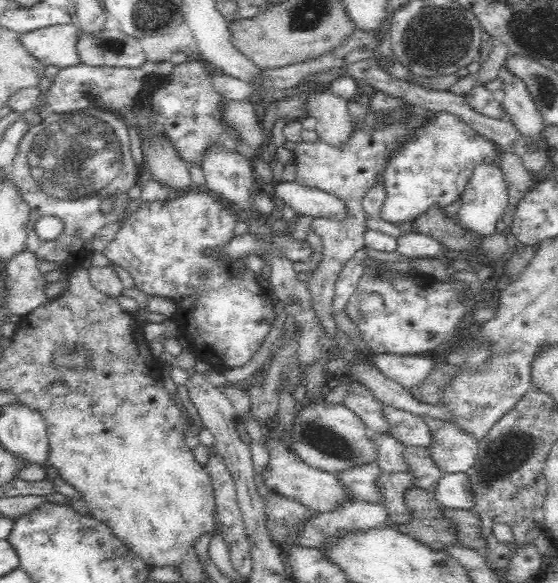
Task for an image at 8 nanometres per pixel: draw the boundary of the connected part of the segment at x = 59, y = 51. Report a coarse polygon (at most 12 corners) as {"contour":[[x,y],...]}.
{"contour":[[53,24],[19,34],[44,66],[73,67],[77,27]]}

